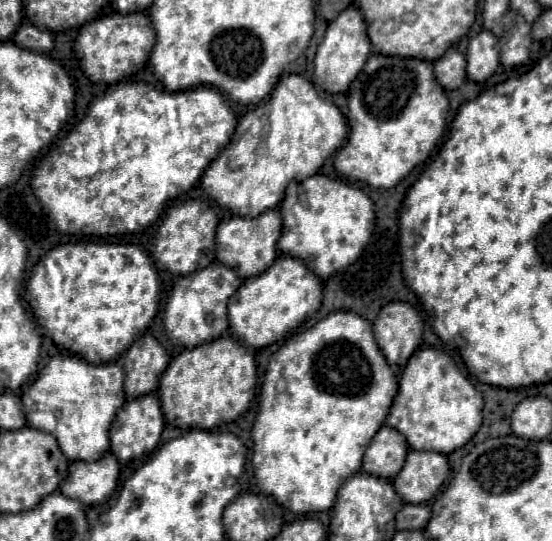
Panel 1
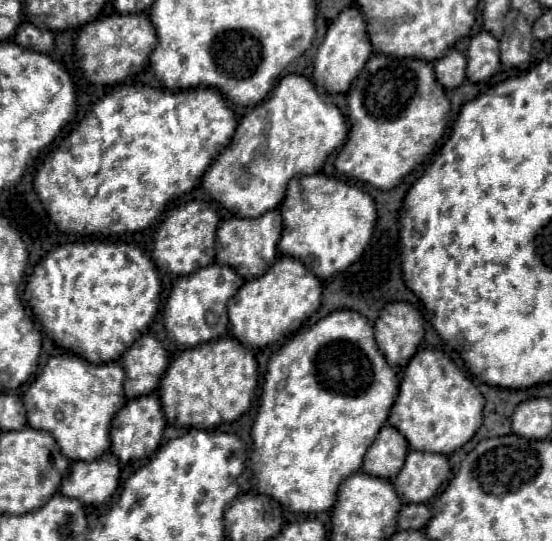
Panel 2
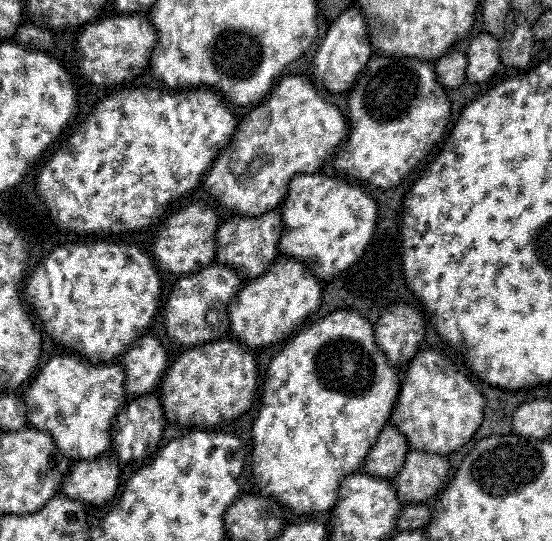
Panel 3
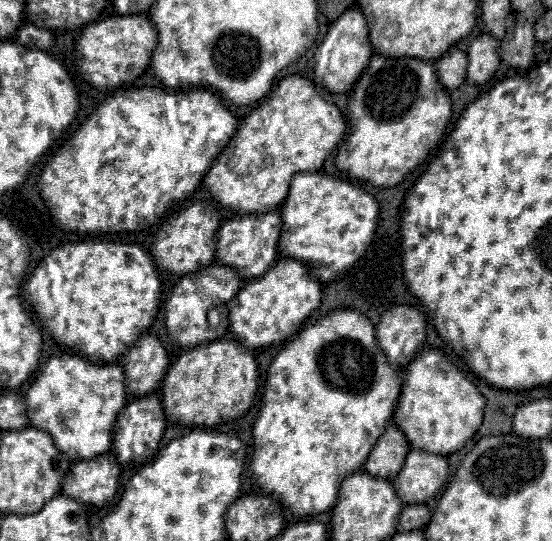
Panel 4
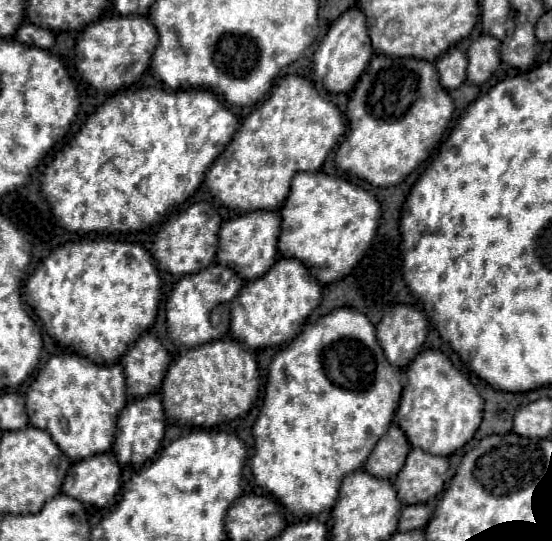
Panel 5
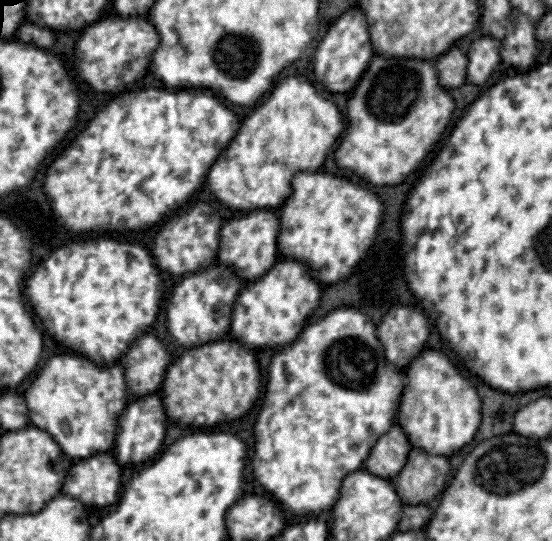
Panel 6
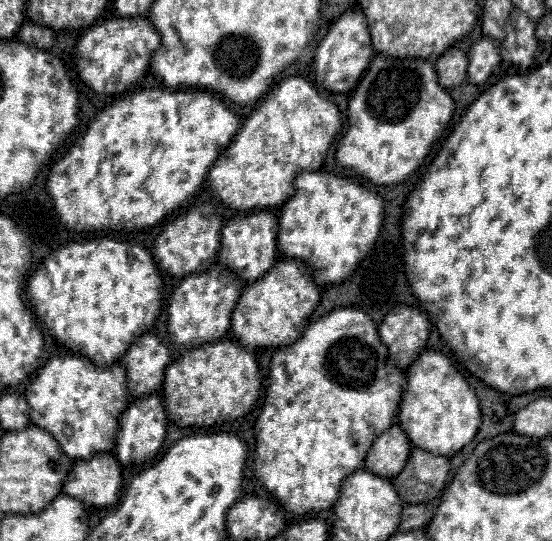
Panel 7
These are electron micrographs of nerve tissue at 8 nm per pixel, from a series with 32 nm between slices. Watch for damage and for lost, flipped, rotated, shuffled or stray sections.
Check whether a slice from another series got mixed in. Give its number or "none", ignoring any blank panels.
none

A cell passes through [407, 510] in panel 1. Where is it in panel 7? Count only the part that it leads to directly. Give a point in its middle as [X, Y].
[414, 517]

